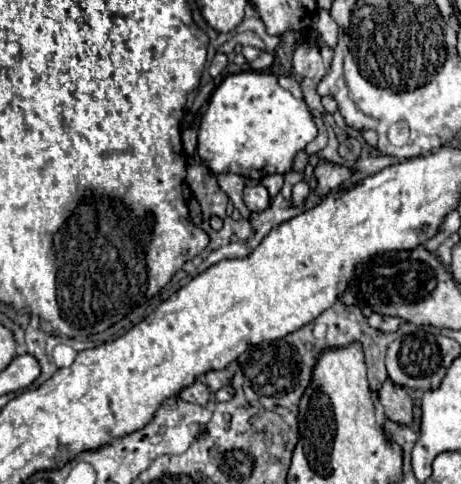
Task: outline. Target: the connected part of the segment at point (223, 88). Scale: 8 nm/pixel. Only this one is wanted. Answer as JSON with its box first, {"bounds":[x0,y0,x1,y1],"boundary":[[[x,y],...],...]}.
{"bounds":[197,72,317,180],"boundary":[[[269,72],[229,74],[209,98],[209,106],[197,126],[197,154],[213,174],[239,174],[261,180],[269,174],[293,170],[297,152],[317,136],[311,112],[303,100],[293,98]]]}

